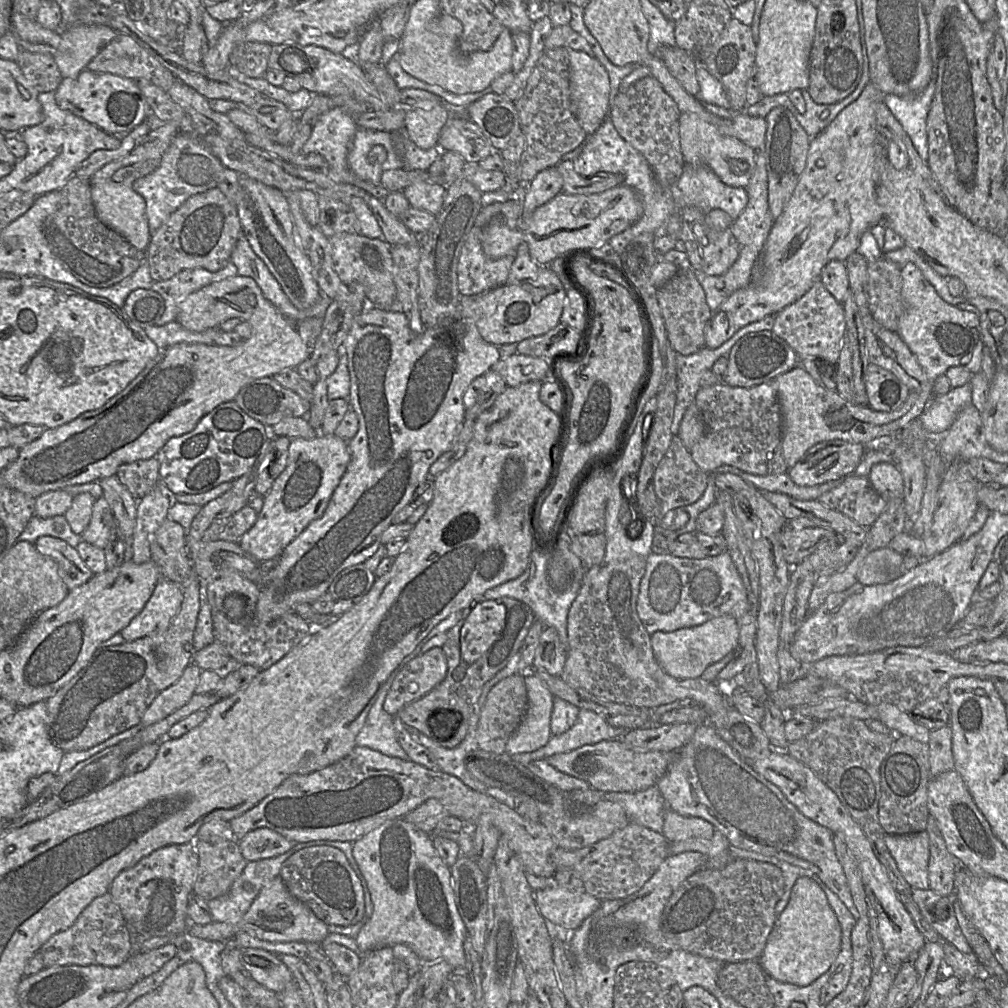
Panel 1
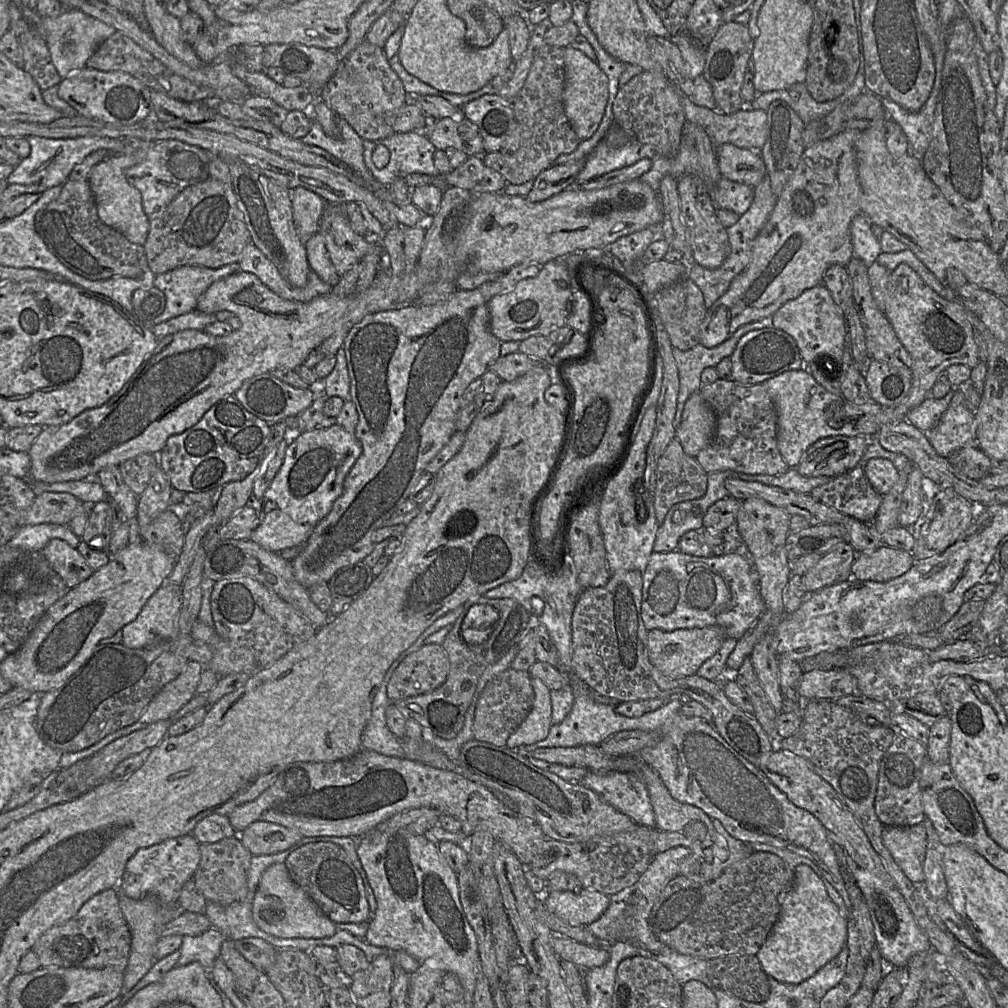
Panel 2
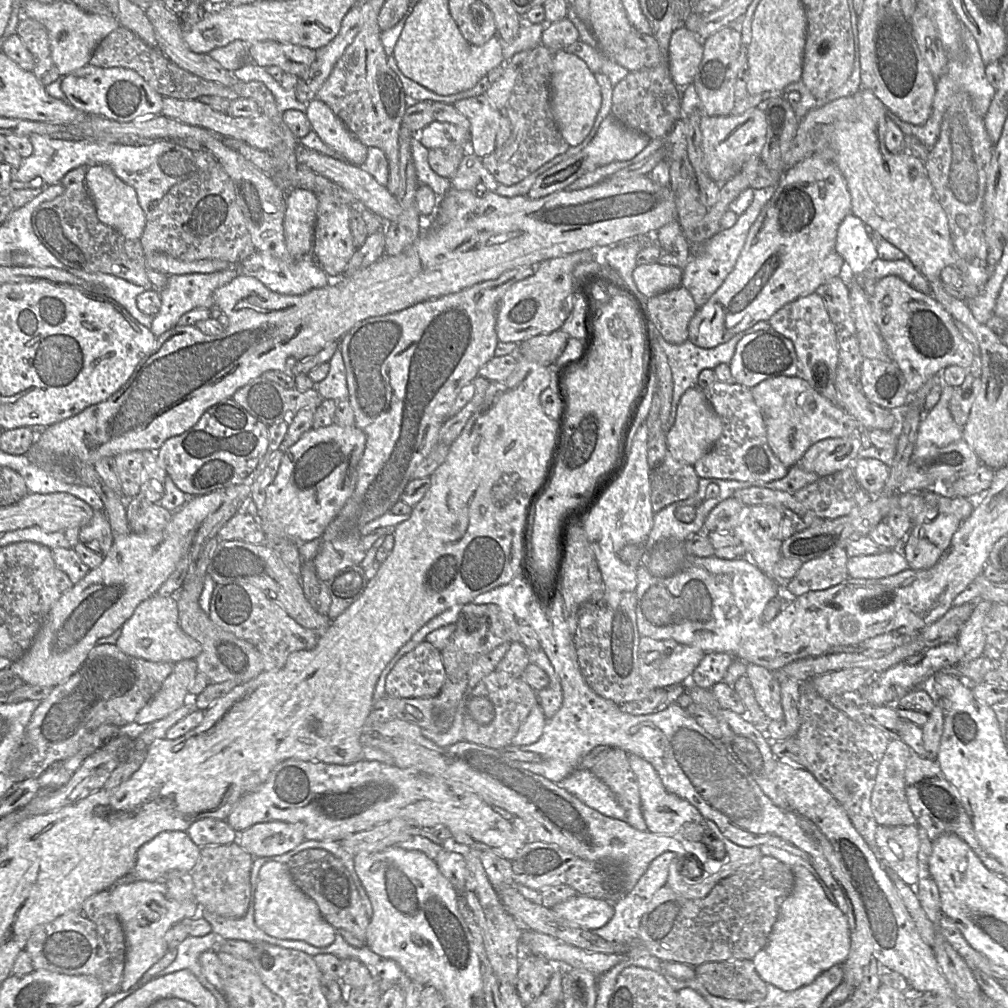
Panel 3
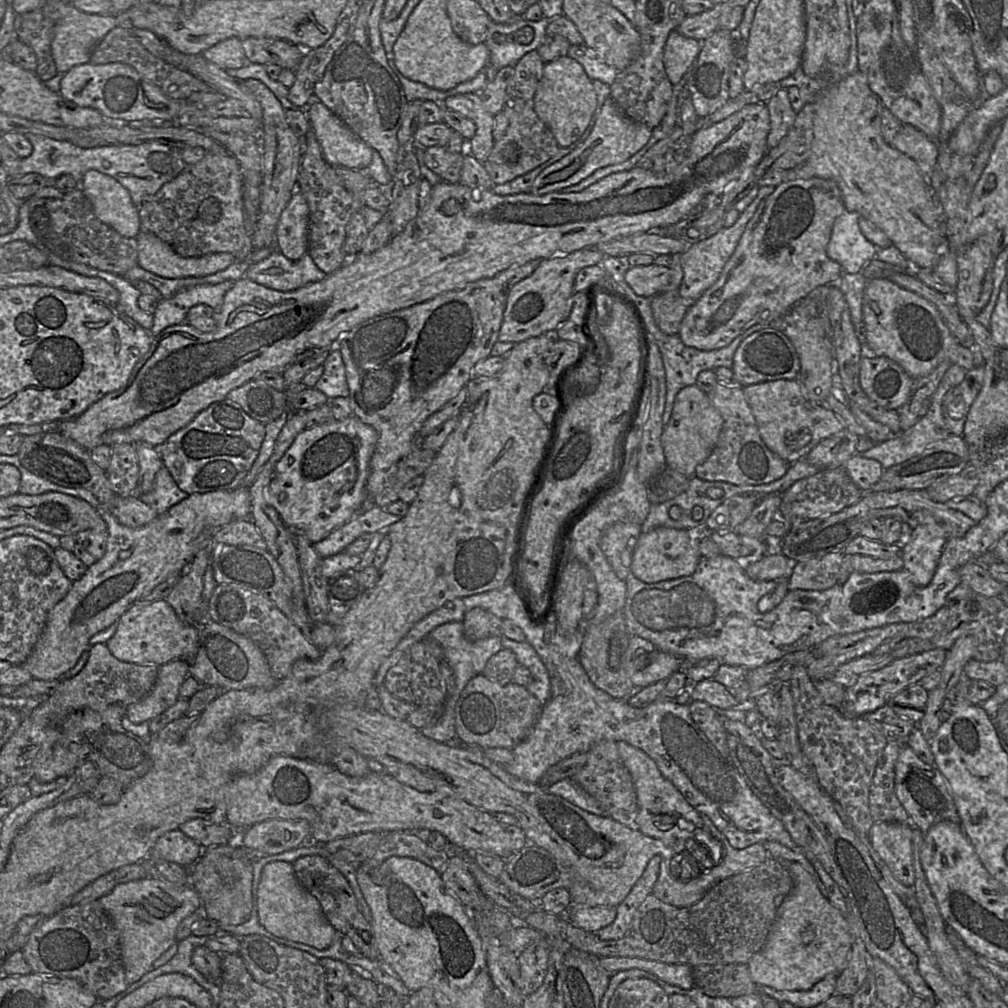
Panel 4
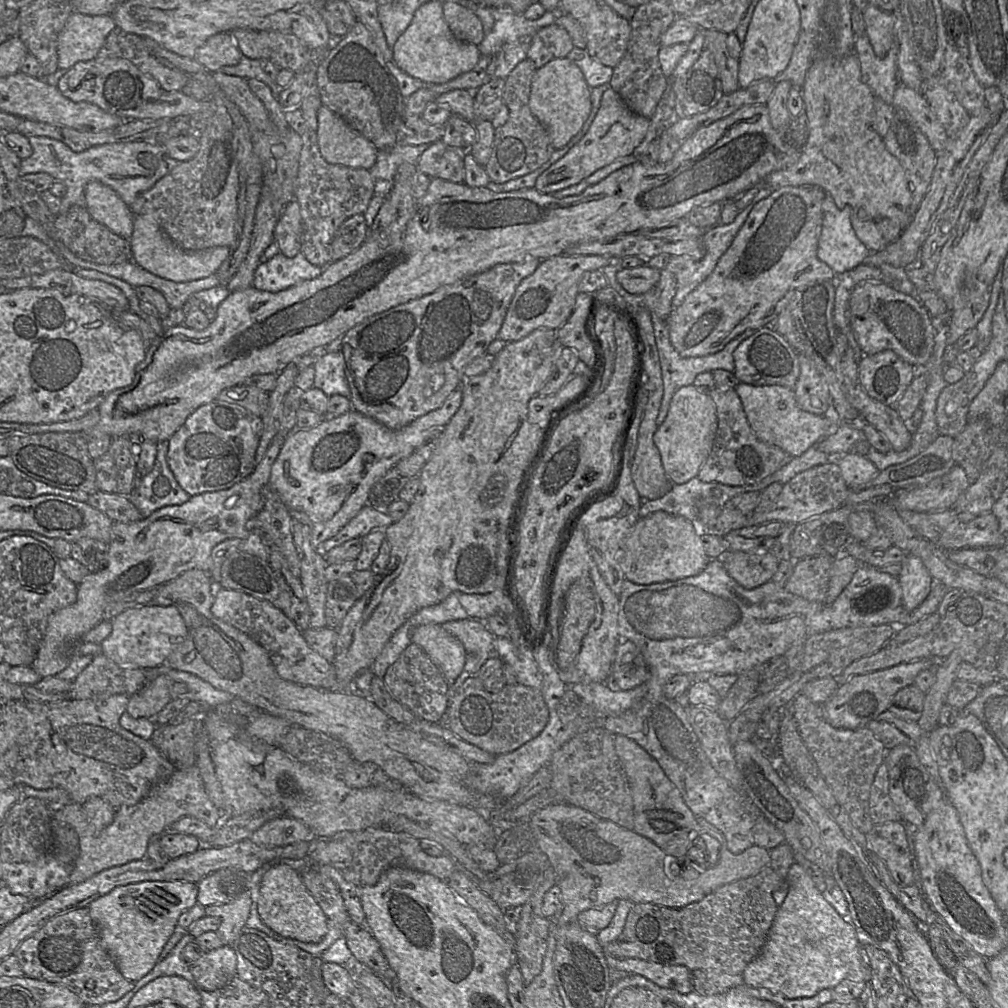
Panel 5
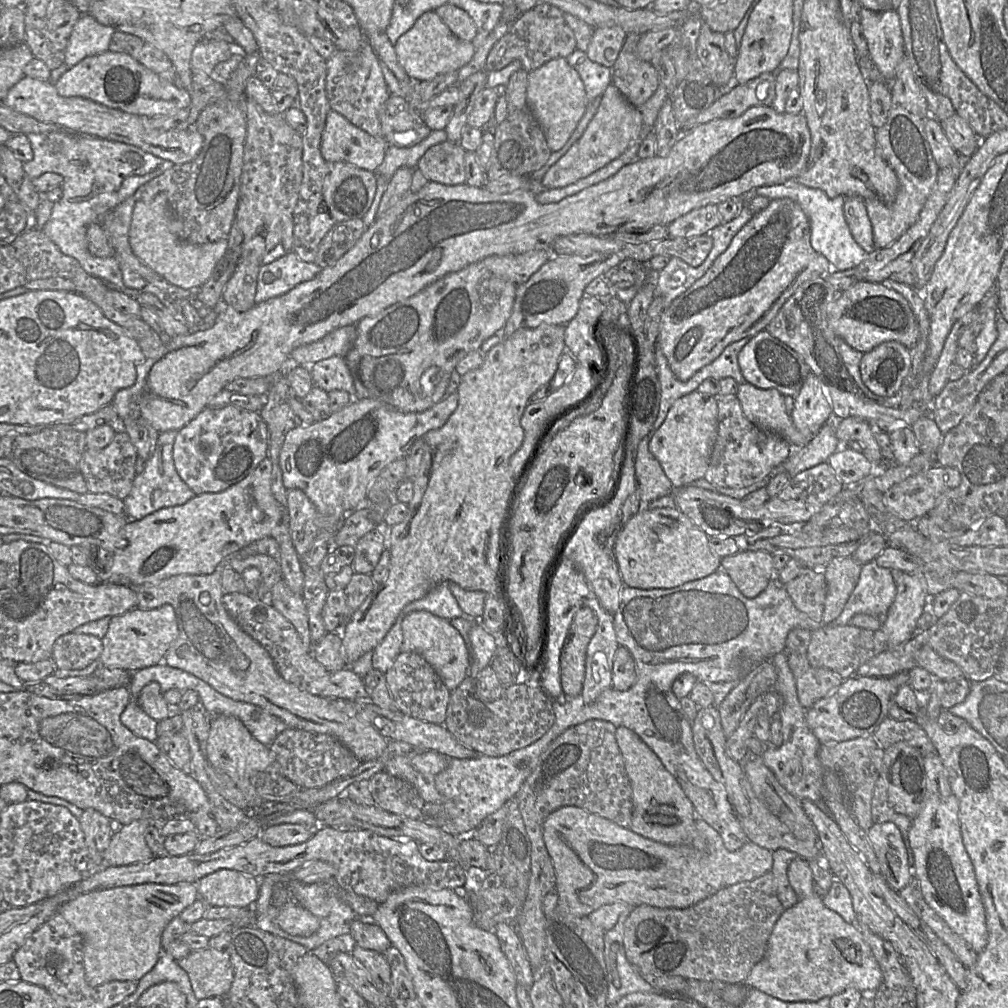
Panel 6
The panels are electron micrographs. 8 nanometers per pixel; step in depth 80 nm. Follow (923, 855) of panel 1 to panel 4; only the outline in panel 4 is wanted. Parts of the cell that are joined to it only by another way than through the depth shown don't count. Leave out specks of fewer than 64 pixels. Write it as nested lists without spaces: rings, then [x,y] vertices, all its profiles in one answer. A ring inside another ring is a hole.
[[[874,822],[869,840],[894,878],[907,887],[913,887],[913,827],[901,822]]]

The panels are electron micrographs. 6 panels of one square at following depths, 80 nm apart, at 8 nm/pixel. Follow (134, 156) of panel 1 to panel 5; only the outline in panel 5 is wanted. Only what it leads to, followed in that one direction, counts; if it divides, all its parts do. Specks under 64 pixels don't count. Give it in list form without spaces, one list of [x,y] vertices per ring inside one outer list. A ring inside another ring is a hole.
[[[90,181],[85,188],[85,207],[94,220],[130,241],[135,215],[111,187]]]

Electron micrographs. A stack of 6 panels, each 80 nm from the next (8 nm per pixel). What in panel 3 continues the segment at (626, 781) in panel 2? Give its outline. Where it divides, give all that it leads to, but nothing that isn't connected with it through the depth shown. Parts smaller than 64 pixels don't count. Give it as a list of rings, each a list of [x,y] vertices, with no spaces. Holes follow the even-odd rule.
[[[576,769],[556,784],[599,813],[625,821],[625,810],[618,803],[610,788],[596,777],[592,770]]]

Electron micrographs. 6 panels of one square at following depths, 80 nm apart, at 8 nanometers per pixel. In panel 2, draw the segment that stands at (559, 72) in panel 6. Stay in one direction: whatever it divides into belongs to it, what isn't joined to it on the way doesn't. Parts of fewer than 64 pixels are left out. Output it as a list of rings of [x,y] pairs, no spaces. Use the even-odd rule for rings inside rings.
[[[570,46],[565,47],[564,59],[564,113],[580,141],[584,141],[596,132],[603,117],[608,99],[608,78],[599,68],[598,64],[580,50]]]

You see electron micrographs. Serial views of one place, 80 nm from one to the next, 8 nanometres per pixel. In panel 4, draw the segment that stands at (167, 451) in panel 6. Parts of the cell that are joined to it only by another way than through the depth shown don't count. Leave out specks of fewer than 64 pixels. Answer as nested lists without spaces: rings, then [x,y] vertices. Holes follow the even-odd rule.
[[[162,461],[162,466],[154,479],[153,488],[149,492],[143,493],[139,499],[159,515],[187,497],[188,494],[177,486]]]

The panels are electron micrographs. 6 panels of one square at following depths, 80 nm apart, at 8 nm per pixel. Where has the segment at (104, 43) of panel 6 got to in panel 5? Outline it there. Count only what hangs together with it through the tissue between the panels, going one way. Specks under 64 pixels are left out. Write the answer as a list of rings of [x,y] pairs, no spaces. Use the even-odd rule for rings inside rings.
[[[74,11],[66,20],[58,37],[58,68],[68,70],[77,62],[97,58],[105,39],[115,27],[111,15],[85,15]]]

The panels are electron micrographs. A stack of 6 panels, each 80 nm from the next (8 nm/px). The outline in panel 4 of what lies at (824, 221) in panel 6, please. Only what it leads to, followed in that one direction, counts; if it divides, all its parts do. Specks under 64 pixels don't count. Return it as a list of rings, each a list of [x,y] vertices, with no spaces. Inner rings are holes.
[[[847,210],[838,216],[826,248],[828,257],[839,263],[844,273],[860,273],[878,250],[861,233],[858,218],[857,213]]]

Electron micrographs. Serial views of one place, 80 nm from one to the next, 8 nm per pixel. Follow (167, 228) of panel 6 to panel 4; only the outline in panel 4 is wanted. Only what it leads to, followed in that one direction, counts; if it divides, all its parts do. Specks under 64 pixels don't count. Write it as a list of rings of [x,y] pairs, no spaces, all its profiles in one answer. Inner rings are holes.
[[[140,232],[135,239],[138,265],[164,278],[208,276],[225,270],[236,260],[235,256],[229,252],[182,257],[170,245],[150,232]]]

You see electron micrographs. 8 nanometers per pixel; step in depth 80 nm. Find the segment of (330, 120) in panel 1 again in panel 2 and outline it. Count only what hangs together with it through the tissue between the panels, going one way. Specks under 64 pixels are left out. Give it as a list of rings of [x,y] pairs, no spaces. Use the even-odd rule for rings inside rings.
[[[337,116],[339,137],[327,136],[321,125],[313,121],[309,133],[301,139],[304,144],[316,146],[327,151],[345,163],[356,175],[360,176],[365,187],[372,192],[388,187],[378,182],[367,169],[363,160],[363,139],[349,123]]]

